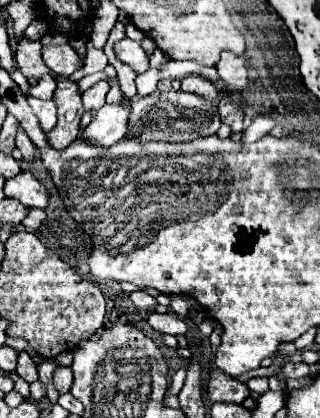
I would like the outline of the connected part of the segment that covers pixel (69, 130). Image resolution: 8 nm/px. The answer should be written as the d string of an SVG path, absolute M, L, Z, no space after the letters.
M56 76L56 80L58 88L54 92L54 102L58 106L58 124L48 132L48 144L56 150L64 150L78 138L84 106L74 82L60 76Z

